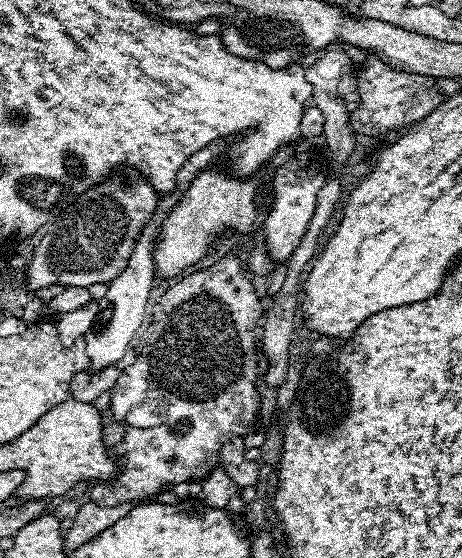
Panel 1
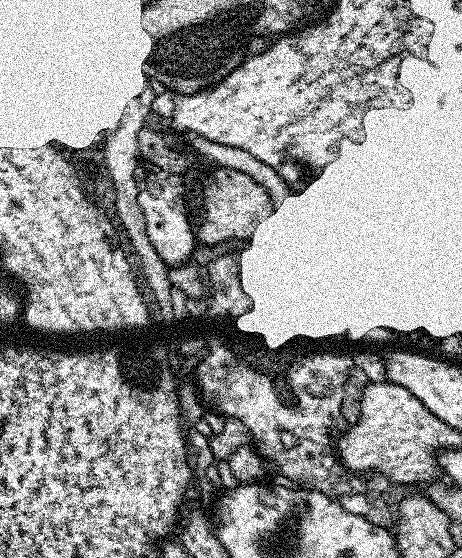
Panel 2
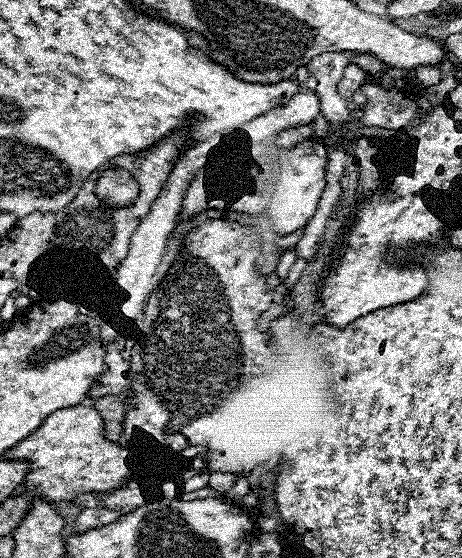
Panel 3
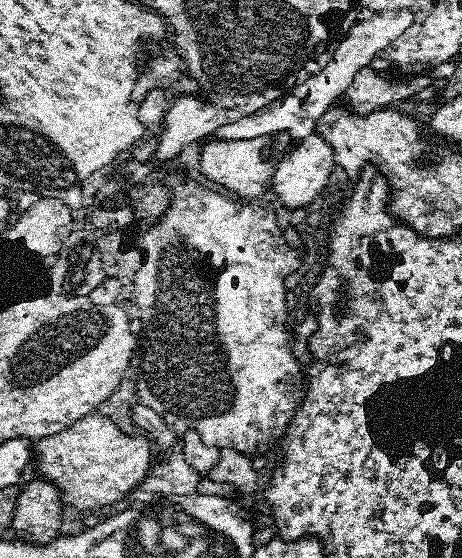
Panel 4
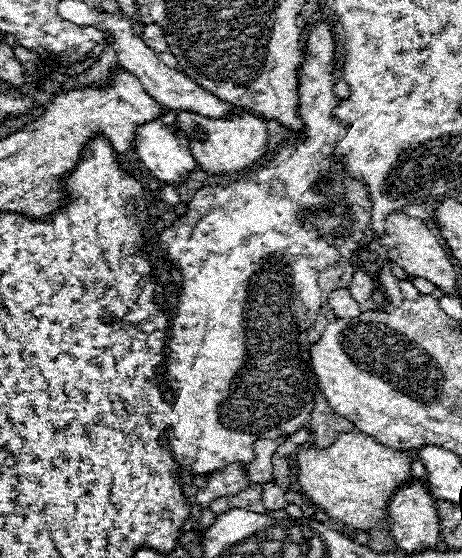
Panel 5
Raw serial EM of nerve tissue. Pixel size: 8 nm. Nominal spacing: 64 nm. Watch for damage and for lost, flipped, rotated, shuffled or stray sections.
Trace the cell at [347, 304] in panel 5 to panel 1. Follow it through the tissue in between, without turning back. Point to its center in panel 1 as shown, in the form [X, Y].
[70, 326]

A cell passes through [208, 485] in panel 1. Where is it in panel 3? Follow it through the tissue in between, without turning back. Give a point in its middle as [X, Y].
[222, 482]

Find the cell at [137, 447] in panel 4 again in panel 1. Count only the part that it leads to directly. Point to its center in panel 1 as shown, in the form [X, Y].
[66, 447]

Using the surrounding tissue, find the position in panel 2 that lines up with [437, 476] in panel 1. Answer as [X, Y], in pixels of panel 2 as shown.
[26, 458]

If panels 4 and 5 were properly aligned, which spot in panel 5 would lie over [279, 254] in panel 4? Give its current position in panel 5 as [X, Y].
[191, 239]

